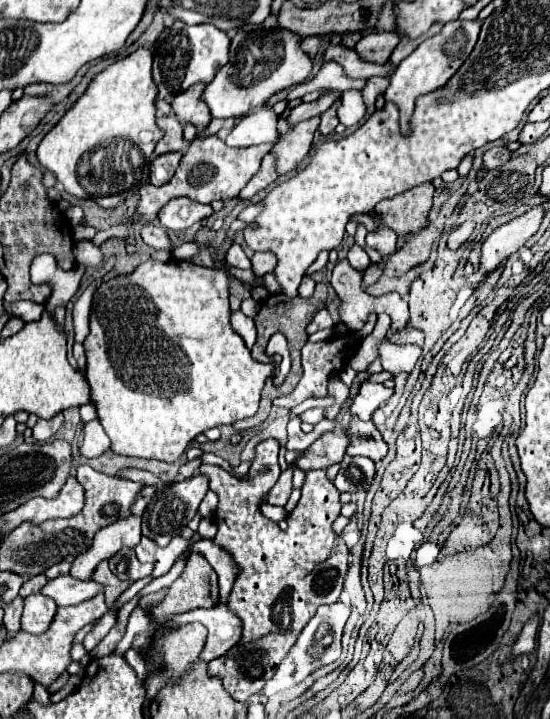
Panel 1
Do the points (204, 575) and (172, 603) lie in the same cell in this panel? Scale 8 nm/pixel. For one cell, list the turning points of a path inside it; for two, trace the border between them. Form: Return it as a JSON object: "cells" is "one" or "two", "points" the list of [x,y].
{"cells":"one","points":[[191,592]]}

